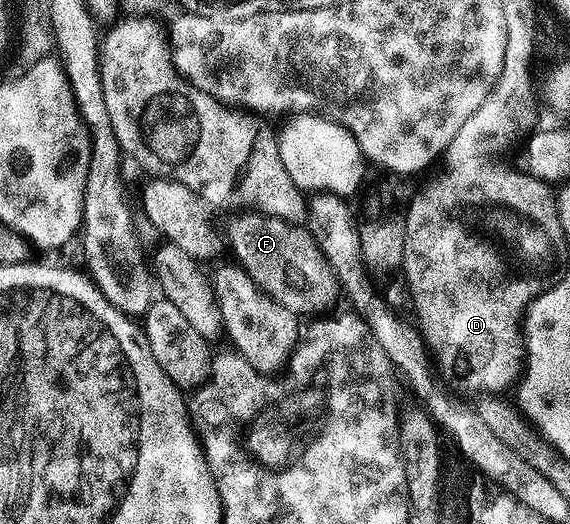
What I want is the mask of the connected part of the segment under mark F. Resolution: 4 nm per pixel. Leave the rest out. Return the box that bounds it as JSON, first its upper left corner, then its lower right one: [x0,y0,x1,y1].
[223,210,339,317]

